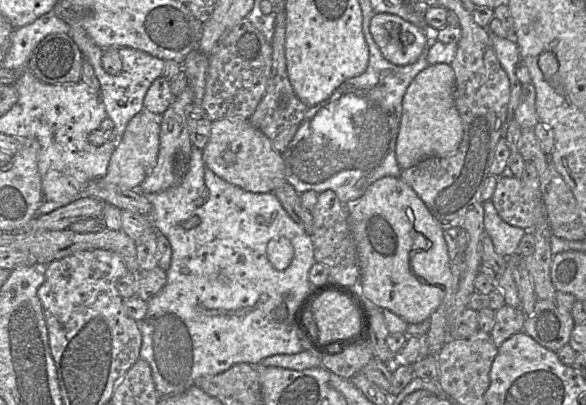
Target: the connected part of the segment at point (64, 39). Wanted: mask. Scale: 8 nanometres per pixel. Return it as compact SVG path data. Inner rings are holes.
M53 33L33 50L27 69L44 83L76 83L81 79L83 61L82 53L68 34Z

